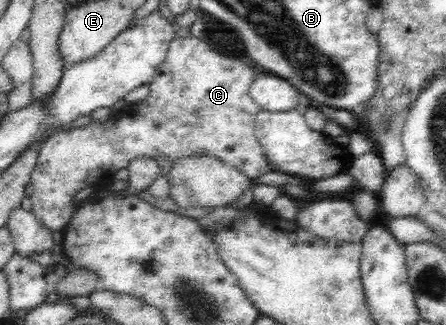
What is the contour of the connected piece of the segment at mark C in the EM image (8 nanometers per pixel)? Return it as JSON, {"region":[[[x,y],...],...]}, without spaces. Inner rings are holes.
{"region":[[[175,37],[170,42],[164,61],[158,65],[149,83],[149,94],[141,102],[134,104],[131,113],[127,108],[124,115],[120,115],[114,123],[109,118],[101,124],[92,120],[83,128],[71,127],[68,131],[56,132],[42,143],[30,179],[33,187],[33,215],[48,230],[61,234],[74,213],[73,198],[78,191],[96,184],[98,180],[119,169],[127,168],[130,162],[140,156],[157,159],[160,155],[167,155],[175,160],[192,154],[210,154],[242,170],[249,178],[257,178],[273,171],[255,134],[255,119],[261,108],[250,97],[249,87],[257,72],[238,59],[230,61],[230,57],[214,51],[202,38]]]}

